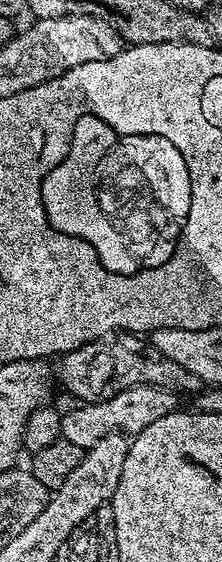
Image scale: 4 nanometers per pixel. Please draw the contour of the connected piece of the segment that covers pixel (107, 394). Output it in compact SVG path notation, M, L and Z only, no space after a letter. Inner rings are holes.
M116 334L111 338L95 340L78 350L63 353L58 363L59 387L61 384L70 395L77 396L77 401L86 404L114 398L114 394L122 394L122 390L143 384L165 388L177 394L195 394L202 388L198 374L190 374L190 370L178 366L178 362L166 358L162 350L136 334Z

